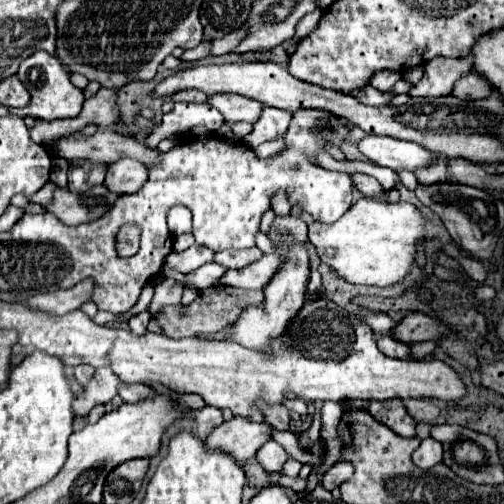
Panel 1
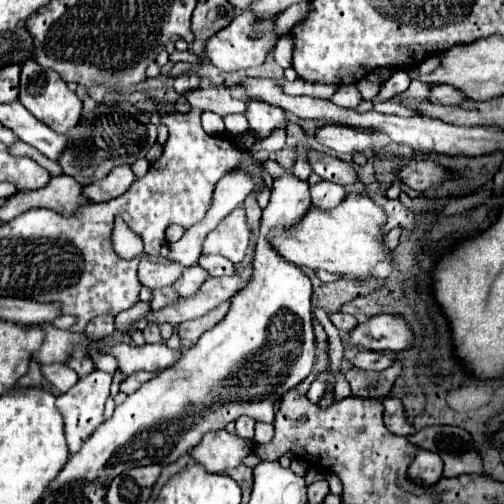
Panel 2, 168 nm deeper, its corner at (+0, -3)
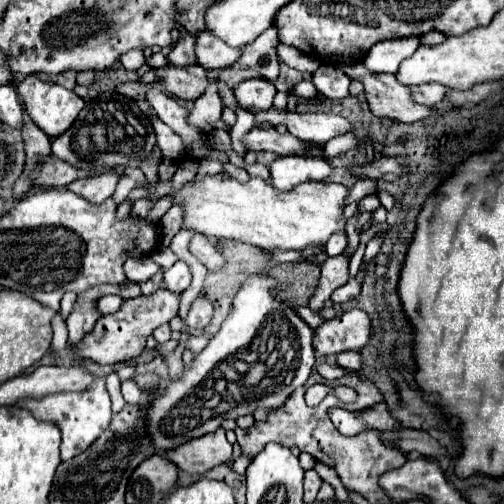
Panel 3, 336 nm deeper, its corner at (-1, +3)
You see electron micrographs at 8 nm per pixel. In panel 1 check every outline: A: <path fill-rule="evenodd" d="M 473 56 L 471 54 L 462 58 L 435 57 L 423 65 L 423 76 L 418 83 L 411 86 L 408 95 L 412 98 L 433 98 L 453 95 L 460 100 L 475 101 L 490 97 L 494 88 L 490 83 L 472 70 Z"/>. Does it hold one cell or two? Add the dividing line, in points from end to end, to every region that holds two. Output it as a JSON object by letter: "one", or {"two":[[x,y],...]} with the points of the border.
{"A":{"two":[[472,72],[464,74],[451,87],[450,94]]}}

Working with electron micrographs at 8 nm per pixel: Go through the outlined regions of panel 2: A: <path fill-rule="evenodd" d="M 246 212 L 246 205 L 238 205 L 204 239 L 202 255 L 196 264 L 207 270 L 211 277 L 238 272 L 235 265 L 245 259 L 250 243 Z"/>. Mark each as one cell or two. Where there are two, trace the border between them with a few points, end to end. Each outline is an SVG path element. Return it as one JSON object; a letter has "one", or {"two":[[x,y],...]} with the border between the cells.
{"A":{"two":[[202,255],[219,254],[228,257],[235,264]]}}

